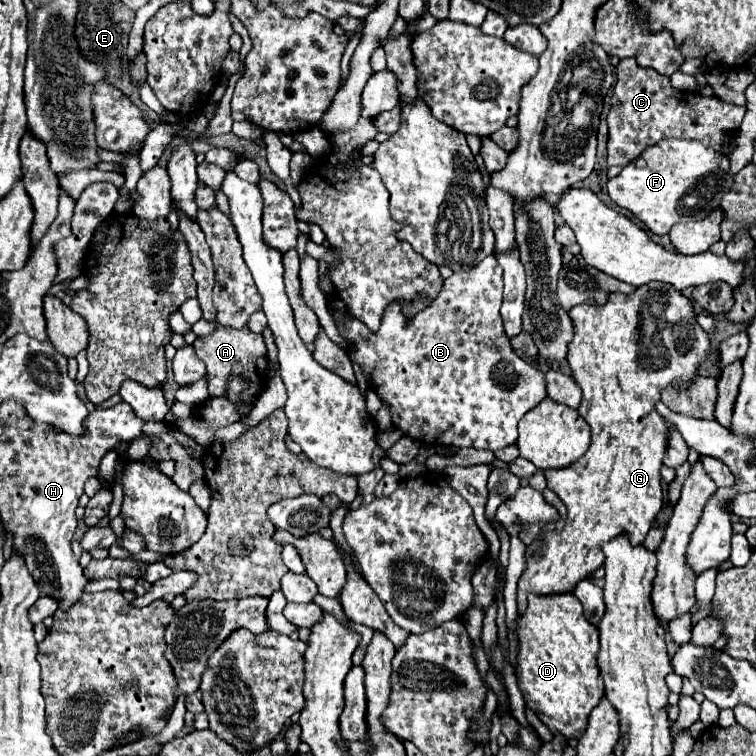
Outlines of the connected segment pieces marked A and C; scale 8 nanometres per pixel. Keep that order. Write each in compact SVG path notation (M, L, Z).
M218 326L216 332L208 334L208 336L202 336L202 338L196 338L196 342L192 344L196 348L196 354L198 358L206 364L208 368L208 390L210 390L210 396L224 396L224 390L226 390L226 378L230 374L244 374L252 380L252 386L250 386L250 392L244 394L244 400L250 400L252 396L260 396L262 390L266 388L268 384L268 358L266 358L266 342L264 342L264 336L262 334L254 334L252 330L248 328L226 328L226 326Z
M634 58L620 60L616 66L616 84L608 114L608 164L626 166L646 146L664 138L698 140L704 146L720 150L722 136L740 126L746 108L728 104L720 98L704 98L698 92L680 92L670 86L670 78L642 68Z

